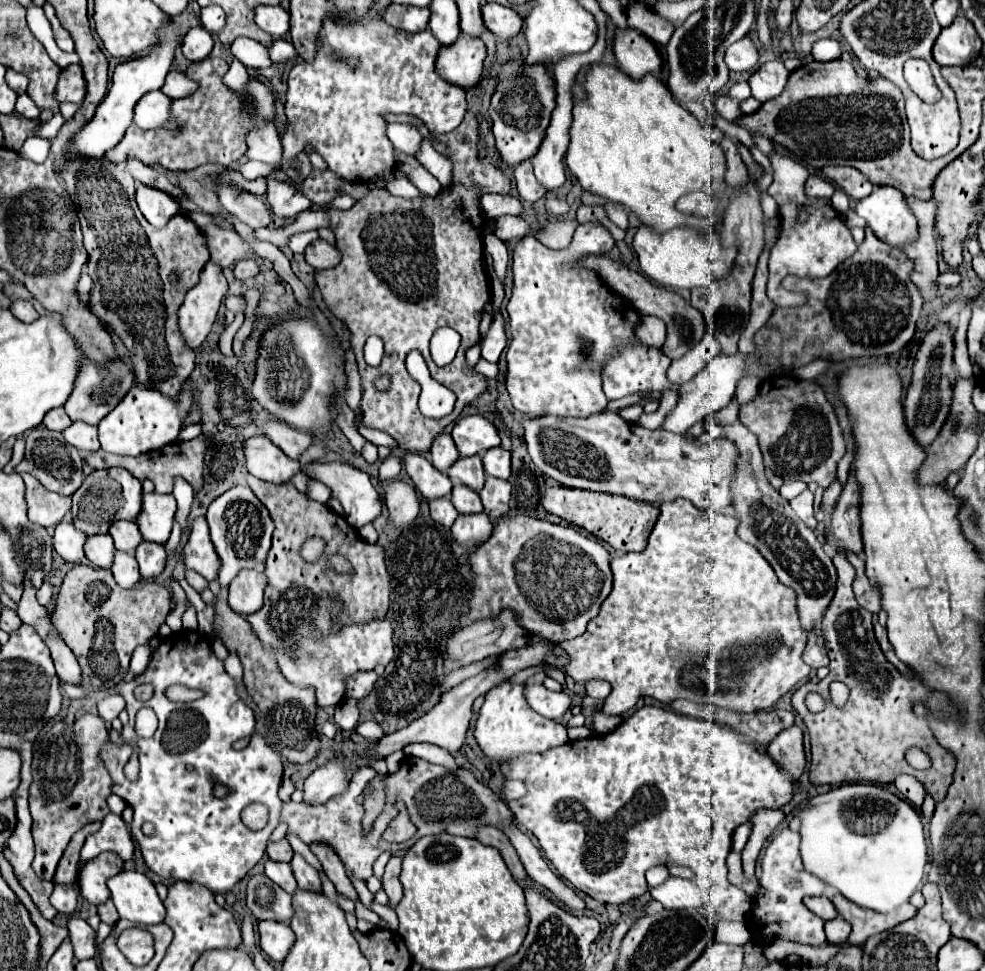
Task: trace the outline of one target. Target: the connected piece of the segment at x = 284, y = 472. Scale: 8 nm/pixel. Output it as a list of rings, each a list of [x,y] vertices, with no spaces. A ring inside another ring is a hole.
[[[265,435],[249,437],[243,445],[243,453],[247,471],[269,483],[285,483],[301,469],[299,461],[281,453],[281,449],[275,447]]]

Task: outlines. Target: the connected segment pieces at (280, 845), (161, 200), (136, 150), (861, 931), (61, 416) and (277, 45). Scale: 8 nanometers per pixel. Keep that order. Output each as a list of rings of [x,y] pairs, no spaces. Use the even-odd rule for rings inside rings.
[[[281,839],[281,841],[267,845],[267,857],[273,859],[273,861],[287,861],[289,863],[291,857],[293,857],[293,849],[287,843],[287,839]]]
[[[141,183],[137,185],[137,205],[153,227],[167,225],[167,221],[179,213],[179,203],[171,195]]]
[[[207,57],[203,61],[191,63],[185,75],[199,85],[199,89],[185,97],[171,103],[171,119],[169,125],[161,129],[143,131],[137,129],[137,125],[131,125],[121,139],[121,143],[107,153],[107,157],[115,163],[117,168],[124,169],[129,157],[137,157],[143,163],[157,161],[165,169],[171,171],[191,171],[205,163],[219,163],[229,167],[229,133],[237,133],[239,129],[235,125],[255,125],[265,123],[265,119],[275,119],[275,105],[273,105],[273,93],[265,87],[265,83],[251,79],[249,83],[249,101],[237,97],[223,85],[223,75],[227,73],[229,65],[225,59],[213,59]],[[175,127],[175,129],[171,129]]]
[[[835,893],[831,901],[833,901],[835,909],[839,911],[839,915],[845,921],[849,921],[851,927],[853,927],[847,943],[849,945],[857,945],[857,947],[861,947],[867,941],[867,937],[883,933],[883,931],[889,931],[895,925],[913,919],[915,913],[917,913],[917,909],[911,903],[905,903],[905,905],[899,907],[899,911],[883,915],[883,913],[877,913],[877,911],[871,911],[871,909],[863,909],[859,905],[851,903],[841,893]]]
[[[63,407],[49,411],[49,413],[45,415],[45,419],[43,419],[43,425],[45,425],[47,429],[51,429],[51,431],[65,431],[71,423],[73,423],[73,421],[67,417],[67,413],[65,413]]]
[[[273,39],[267,45],[267,51],[269,51],[269,57],[273,63],[285,63],[297,55],[295,47],[289,41],[281,41],[281,39]]]

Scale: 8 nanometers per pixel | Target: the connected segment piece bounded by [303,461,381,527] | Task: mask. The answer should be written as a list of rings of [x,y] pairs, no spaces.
[[[313,461],[309,465],[303,467],[305,475],[311,477],[311,479],[317,479],[321,481],[323,485],[327,485],[331,489],[331,497],[337,499],[341,505],[343,505],[343,511],[345,511],[345,517],[351,517],[349,525],[353,527],[363,527],[365,523],[371,523],[379,513],[381,513],[381,501],[379,501],[379,495],[375,491],[375,487],[371,485],[371,479],[367,473],[347,465],[347,463],[341,463],[341,461],[331,461],[331,463],[319,463],[319,461]]]

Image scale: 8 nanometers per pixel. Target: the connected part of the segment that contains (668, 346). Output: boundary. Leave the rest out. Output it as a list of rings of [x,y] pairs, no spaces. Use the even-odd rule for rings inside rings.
[[[585,255],[585,257],[579,257],[575,261],[575,265],[595,271],[613,291],[617,291],[621,297],[627,297],[637,307],[637,311],[663,319],[667,325],[667,341],[663,345],[663,353],[669,359],[679,359],[681,355],[685,355],[691,347],[695,347],[703,339],[703,335],[707,331],[705,317],[701,317],[701,311],[693,309],[691,303],[687,303],[679,293],[651,283],[641,273],[637,273],[637,271],[629,269],[627,265],[623,265],[621,261],[615,261],[615,259],[605,257],[605,255]]]

